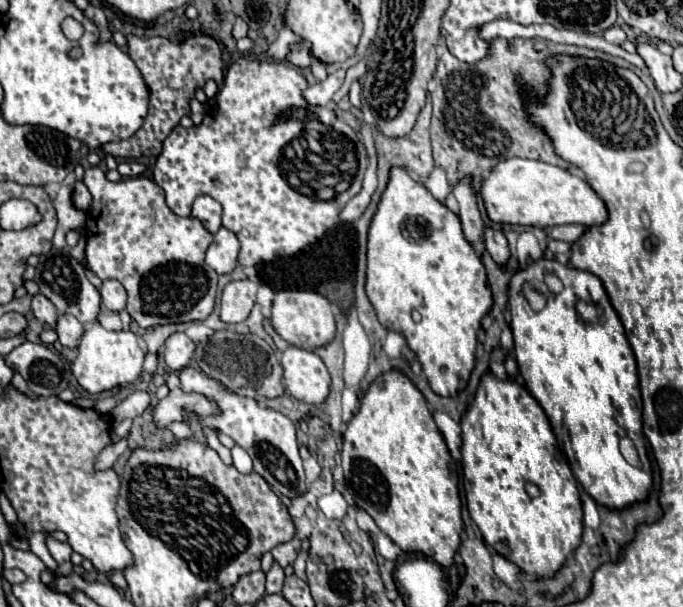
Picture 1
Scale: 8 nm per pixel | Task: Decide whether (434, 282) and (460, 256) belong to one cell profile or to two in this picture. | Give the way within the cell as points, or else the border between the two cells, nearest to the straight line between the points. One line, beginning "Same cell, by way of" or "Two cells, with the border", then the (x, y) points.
Same cell, by way of (443, 266)

